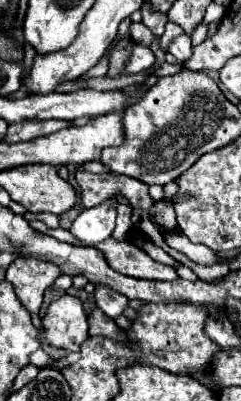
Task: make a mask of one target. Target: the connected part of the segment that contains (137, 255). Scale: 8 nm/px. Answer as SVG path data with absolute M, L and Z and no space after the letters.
M108 237L104 243L96 243L94 247L104 255L106 263L122 275L150 281L174 281L178 277L170 265L162 265L150 259L130 241L116 241L114 237Z

